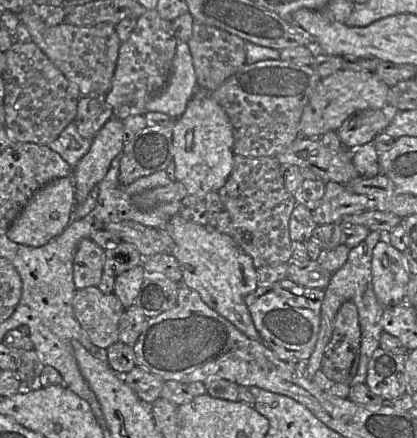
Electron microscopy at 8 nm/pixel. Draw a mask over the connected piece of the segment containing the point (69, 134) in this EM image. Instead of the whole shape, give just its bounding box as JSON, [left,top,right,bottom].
[47,121,91,173]

